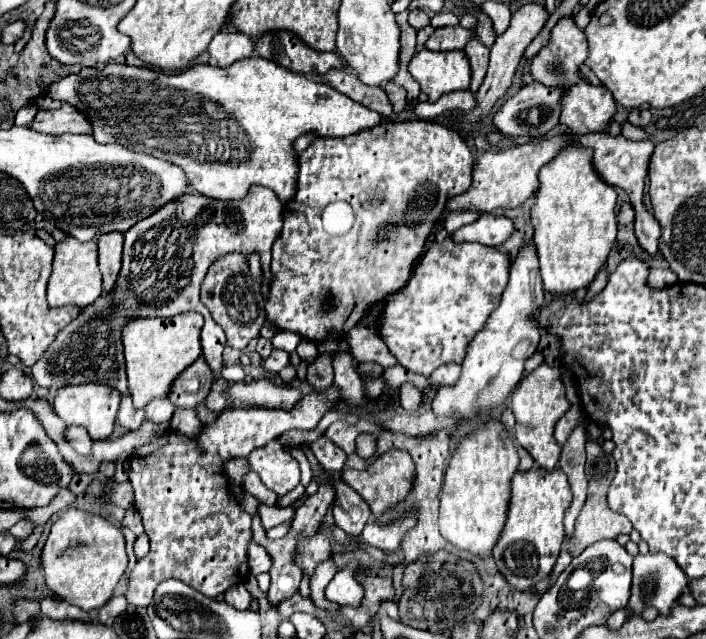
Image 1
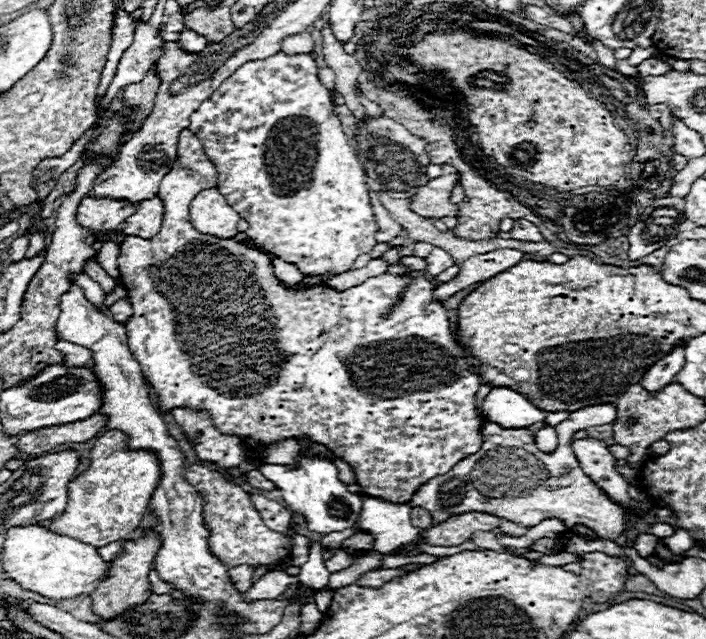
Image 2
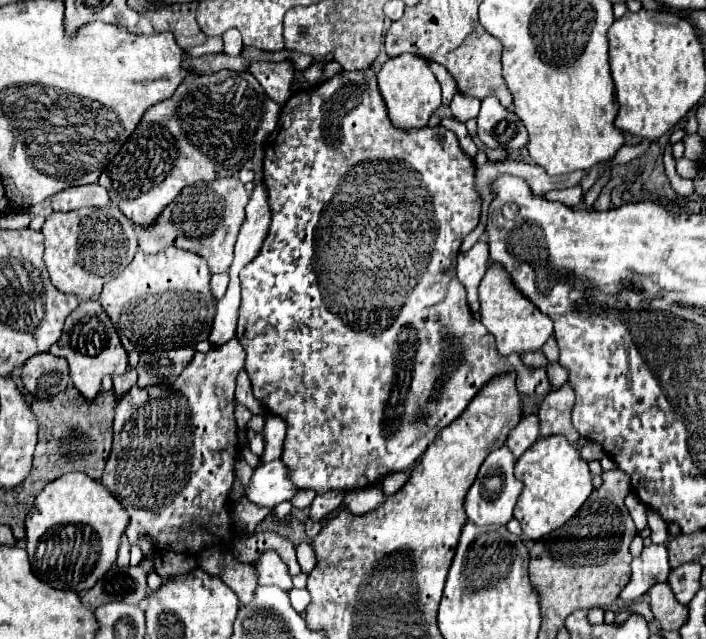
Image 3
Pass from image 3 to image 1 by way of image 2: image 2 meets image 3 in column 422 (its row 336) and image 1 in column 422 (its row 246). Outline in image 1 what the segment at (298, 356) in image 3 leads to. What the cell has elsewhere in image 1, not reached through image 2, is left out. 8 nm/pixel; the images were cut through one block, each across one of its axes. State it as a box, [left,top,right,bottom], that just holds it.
[266,120,472,342]

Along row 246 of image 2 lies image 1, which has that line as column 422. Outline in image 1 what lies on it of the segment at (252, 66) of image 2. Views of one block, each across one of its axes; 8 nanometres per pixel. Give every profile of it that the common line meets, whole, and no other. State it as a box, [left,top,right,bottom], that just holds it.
[380,238,510,376]

